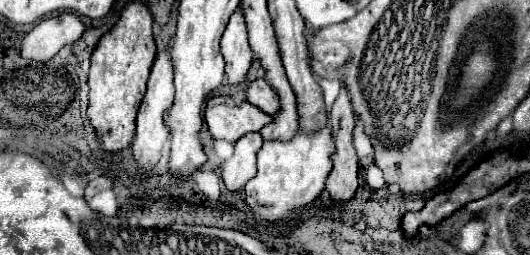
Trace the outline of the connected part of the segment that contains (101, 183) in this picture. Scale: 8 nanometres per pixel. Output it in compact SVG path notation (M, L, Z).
M104 176L90 180L90 182L88 182L88 186L86 186L86 190L84 190L84 200L86 200L86 202L90 202L90 198L92 198L96 192L108 190L110 186L112 186L112 180L108 180L108 178L104 178Z

